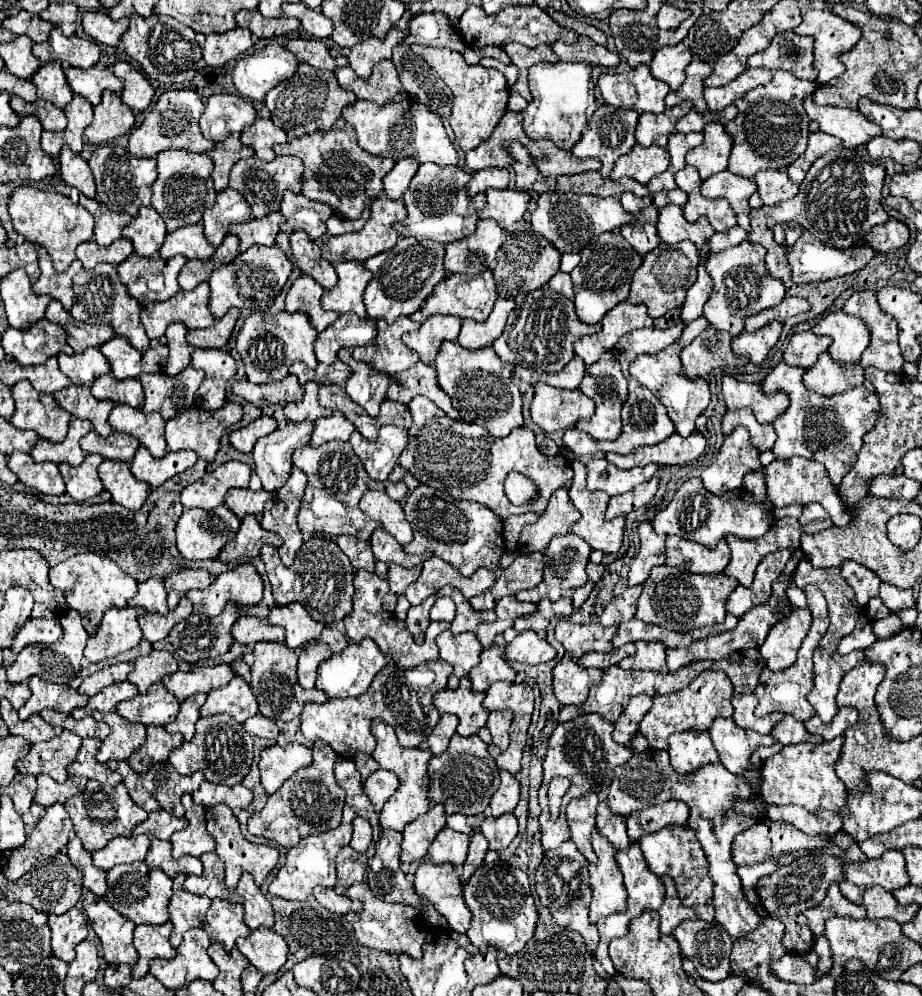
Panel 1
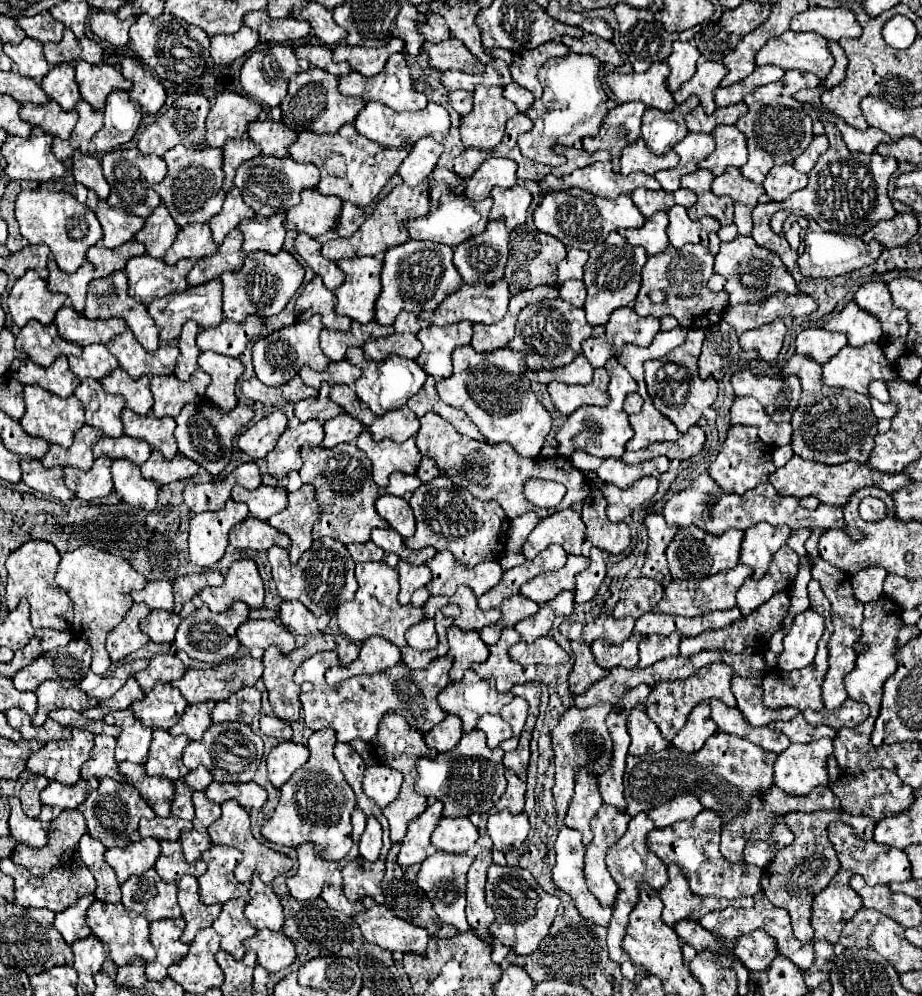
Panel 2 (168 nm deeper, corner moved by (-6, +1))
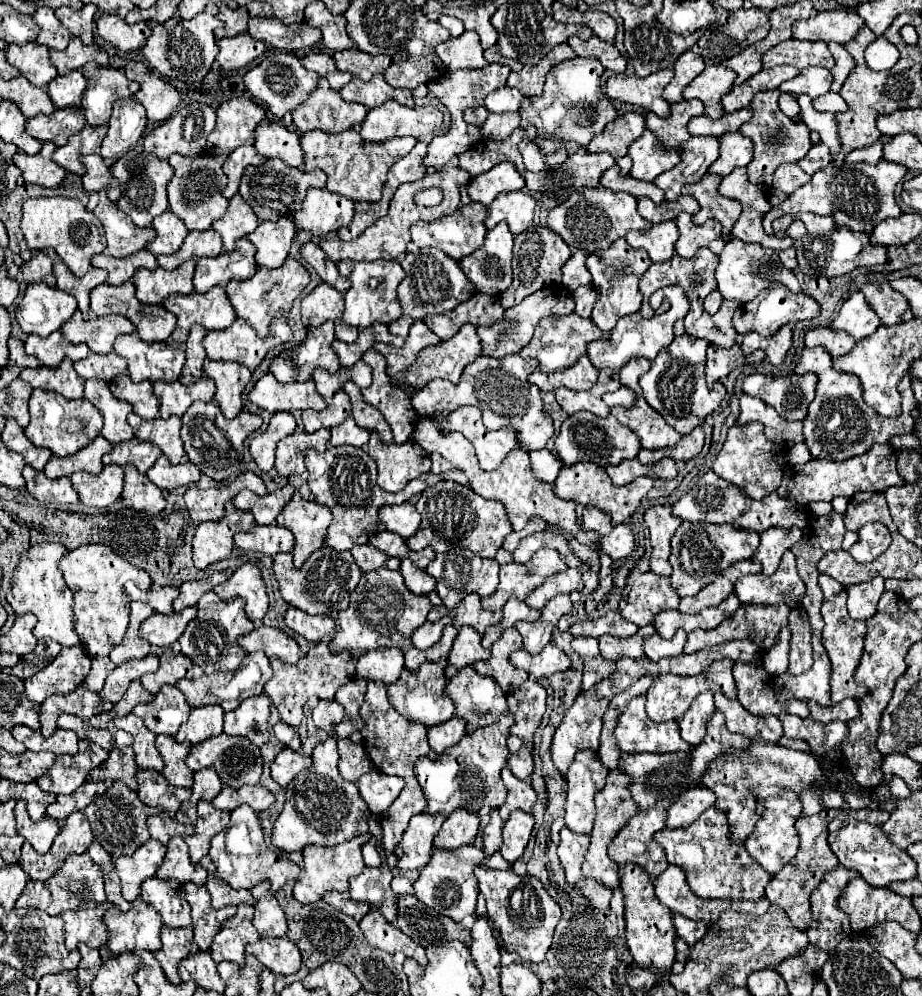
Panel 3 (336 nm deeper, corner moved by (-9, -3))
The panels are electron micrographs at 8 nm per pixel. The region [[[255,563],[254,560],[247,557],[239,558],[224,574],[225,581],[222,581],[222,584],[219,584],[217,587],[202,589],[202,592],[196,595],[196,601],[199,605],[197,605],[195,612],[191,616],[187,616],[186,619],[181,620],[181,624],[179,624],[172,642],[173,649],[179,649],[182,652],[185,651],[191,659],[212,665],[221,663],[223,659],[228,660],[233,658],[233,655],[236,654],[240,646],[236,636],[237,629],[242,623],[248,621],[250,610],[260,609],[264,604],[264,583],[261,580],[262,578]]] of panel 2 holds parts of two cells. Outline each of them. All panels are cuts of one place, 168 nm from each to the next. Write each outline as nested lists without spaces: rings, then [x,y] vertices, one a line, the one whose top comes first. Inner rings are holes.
[[[247,557],[239,558],[224,574],[222,584],[202,589],[196,595],[197,603],[207,605],[213,612],[224,612],[234,601],[243,601],[250,610],[260,609],[265,590],[255,563]]]
[[[234,601],[224,612],[213,612],[207,605],[199,604],[195,612],[181,620],[172,642],[173,649],[185,651],[191,659],[216,665],[223,659],[233,658],[240,646],[236,632],[242,623],[248,621],[250,609],[243,601]]]

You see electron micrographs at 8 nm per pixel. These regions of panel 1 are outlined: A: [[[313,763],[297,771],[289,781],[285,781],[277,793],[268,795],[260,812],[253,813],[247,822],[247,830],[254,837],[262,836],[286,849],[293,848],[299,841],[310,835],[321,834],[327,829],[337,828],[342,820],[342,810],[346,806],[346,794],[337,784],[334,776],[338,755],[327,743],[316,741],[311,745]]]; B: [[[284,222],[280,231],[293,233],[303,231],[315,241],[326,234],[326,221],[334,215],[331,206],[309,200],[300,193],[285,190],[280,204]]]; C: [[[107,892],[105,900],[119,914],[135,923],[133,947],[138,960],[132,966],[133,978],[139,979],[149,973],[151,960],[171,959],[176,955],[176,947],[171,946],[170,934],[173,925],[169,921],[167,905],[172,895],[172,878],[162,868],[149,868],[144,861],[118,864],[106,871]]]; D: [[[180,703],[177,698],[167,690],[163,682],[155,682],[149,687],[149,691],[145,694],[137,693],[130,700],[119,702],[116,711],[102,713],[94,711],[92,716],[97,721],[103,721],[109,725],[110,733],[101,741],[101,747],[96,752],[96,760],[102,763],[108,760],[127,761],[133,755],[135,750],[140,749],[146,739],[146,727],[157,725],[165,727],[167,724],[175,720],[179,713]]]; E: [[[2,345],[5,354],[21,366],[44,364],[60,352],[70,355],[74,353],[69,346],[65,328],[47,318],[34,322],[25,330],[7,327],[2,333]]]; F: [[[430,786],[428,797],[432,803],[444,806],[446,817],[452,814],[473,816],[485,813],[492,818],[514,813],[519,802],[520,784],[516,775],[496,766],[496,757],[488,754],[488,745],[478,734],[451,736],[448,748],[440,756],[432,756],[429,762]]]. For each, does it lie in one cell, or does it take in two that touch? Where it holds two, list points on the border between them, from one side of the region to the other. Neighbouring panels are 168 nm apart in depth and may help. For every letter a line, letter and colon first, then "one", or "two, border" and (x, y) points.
A: one
B: one
C: two, border (168, 921), (158, 924), (140, 923), (136, 925)
D: two, border (116, 710), (126, 719), (143, 723), (146, 726)
E: one
F: two, border (500, 770), (500, 782), (490, 797), (487, 804), (488, 809)

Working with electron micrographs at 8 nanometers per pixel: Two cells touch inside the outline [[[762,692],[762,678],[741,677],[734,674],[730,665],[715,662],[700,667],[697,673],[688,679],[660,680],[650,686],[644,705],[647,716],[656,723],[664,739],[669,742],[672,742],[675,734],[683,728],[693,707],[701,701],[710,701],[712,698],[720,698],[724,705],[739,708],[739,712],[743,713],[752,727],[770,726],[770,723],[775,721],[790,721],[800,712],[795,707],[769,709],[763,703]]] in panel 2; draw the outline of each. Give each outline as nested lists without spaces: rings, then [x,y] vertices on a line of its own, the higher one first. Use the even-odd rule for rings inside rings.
[[[715,662],[700,667],[695,675],[688,679],[660,680],[650,686],[650,692],[644,705],[647,716],[659,727],[664,739],[672,742],[673,737],[683,728],[695,705],[701,701],[710,701],[712,698],[720,698],[724,705],[736,707],[736,700],[731,691],[730,681],[733,677],[733,668],[724,662]]]
[[[733,674],[730,681],[736,707],[752,727],[770,726],[775,721],[790,721],[800,711],[795,707],[769,709],[763,703],[762,678],[741,677]]]

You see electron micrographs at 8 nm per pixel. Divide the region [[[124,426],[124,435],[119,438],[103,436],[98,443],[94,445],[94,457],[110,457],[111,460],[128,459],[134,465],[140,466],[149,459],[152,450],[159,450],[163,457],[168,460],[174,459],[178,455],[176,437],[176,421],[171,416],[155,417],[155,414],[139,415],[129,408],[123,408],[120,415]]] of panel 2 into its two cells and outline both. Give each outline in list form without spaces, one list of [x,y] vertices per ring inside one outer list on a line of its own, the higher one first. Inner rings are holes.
[[[123,408],[120,415],[124,426],[124,434],[134,439],[141,439],[149,443],[152,450],[159,450],[163,457],[168,460],[174,459],[178,455],[178,447],[176,437],[174,435],[176,429],[176,421],[171,416],[155,417],[155,414],[139,415],[129,408]]]
[[[125,434],[119,438],[103,436],[93,448],[96,458],[106,456],[111,460],[128,459],[137,466],[143,465],[151,456],[151,452],[149,443]]]

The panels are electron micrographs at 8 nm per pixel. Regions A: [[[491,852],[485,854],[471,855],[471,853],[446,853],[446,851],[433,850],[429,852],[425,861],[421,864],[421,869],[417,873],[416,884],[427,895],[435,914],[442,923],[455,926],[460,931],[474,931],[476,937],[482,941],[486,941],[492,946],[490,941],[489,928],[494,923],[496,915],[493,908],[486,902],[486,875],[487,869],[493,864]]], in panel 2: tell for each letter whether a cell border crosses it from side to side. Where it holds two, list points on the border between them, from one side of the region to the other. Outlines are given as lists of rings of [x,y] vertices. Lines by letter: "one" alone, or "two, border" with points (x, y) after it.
A: two, border (476, 857), (466, 873), (467, 879), (465, 883), (465, 917), (470, 929)

